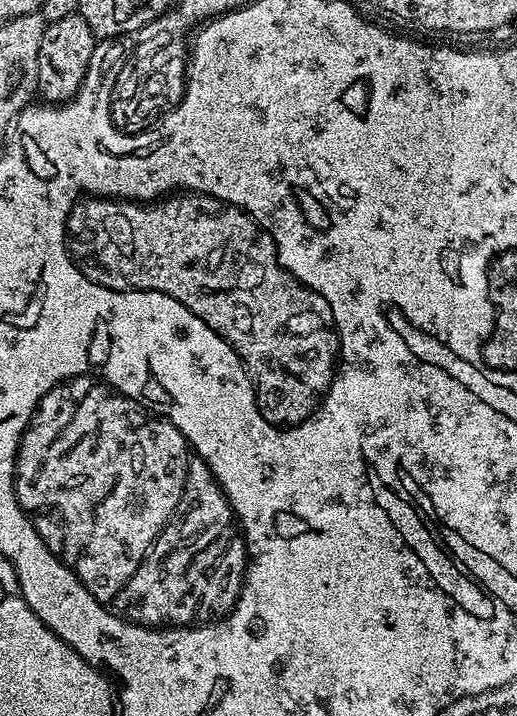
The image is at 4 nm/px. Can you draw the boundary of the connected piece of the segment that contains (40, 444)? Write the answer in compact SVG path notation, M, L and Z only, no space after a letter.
M95 375L74 376L71 380L64 381L63 384L54 385L47 394L41 396L40 405L37 406L36 412L33 414L32 420L24 432L24 436L20 439L20 448L16 452L16 500L22 506L22 510L32 517L32 524L38 530L38 534L42 538L44 545L46 545L67 568L72 569L72 573L84 583L86 590L90 590L90 594L94 594L97 602L115 612L116 615L123 616L125 620L131 620L134 624L142 624L150 628L159 628L161 626L196 626L201 622L212 622L217 618L227 616L236 604L236 599L240 597L240 587L244 585L244 570L246 567L244 537L240 531L240 525L236 515L232 512L230 502L224 497L224 491L218 486L216 479L212 477L212 471L206 466L203 458L186 442L184 435L180 433L169 420L164 419L163 416L157 416L156 413L148 411L147 408L143 408L138 402L134 402L130 397L117 392L115 388L111 388L109 384L104 383L103 379L97 378Z

